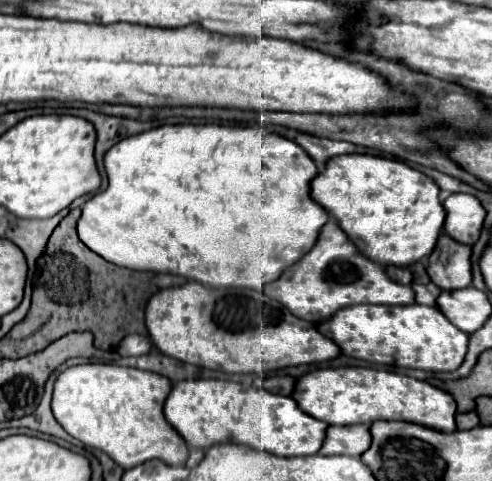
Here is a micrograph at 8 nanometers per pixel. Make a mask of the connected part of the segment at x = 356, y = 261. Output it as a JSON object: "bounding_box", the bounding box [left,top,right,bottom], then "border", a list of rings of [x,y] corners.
{"bounding_box":[263,217,415,323],"border":[[[331,217],[321,229],[315,247],[293,267],[289,267],[277,281],[263,287],[265,295],[285,303],[293,315],[299,319],[319,323],[329,319],[335,311],[357,305],[357,303],[377,303],[377,305],[411,305],[415,293],[411,287],[391,281],[383,267],[363,257],[351,239],[341,231],[337,221]]]}

